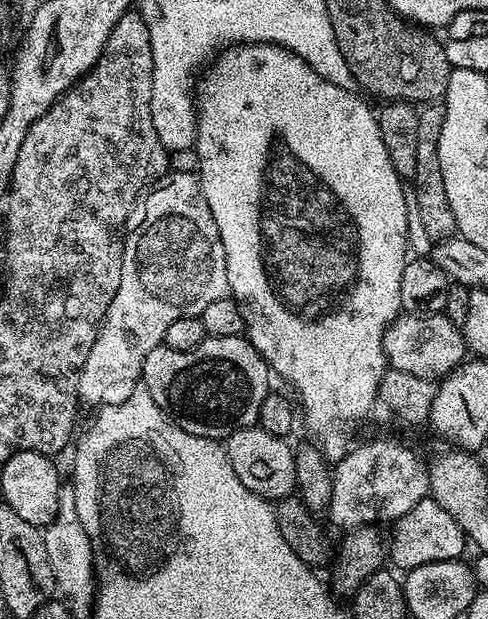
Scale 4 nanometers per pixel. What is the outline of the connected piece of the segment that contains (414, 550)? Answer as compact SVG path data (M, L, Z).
M430 497L417 501L417 505L413 505L405 517L395 520L390 531L389 559L403 573L415 567L450 564L458 560L462 556L459 554L469 547L469 540L463 534L461 525L457 525L457 521L453 521L453 517L449 517L449 513L445 513L445 509L441 509L441 505L437 505L437 501Z

